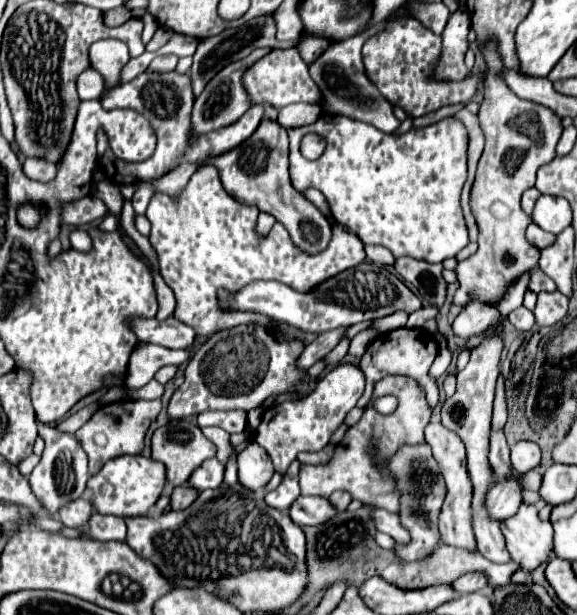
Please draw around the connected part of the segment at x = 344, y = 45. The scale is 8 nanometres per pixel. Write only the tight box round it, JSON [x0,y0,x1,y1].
[309,22,399,134]

